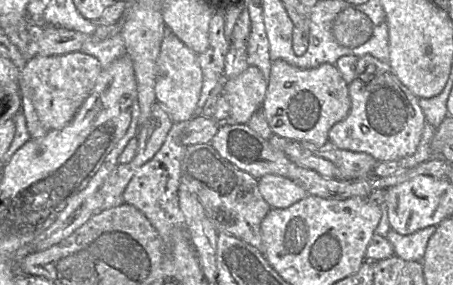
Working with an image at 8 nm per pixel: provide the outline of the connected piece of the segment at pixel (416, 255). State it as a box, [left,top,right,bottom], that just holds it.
[386,226,437,262]

